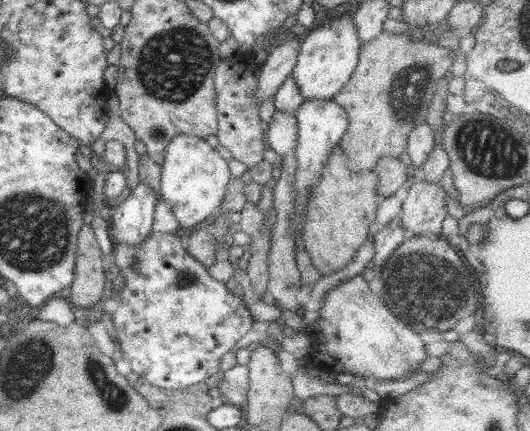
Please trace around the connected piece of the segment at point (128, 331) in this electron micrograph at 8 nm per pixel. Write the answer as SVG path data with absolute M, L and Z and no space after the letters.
M176 231L147 235L139 244L128 245L113 240L112 264L125 278L125 286L111 298L118 306L111 313L121 355L131 365L133 377L145 377L151 384L165 389L187 389L219 372L223 354L231 351L255 320L243 296L232 294L225 283L209 276L208 267L193 258L181 245Z

